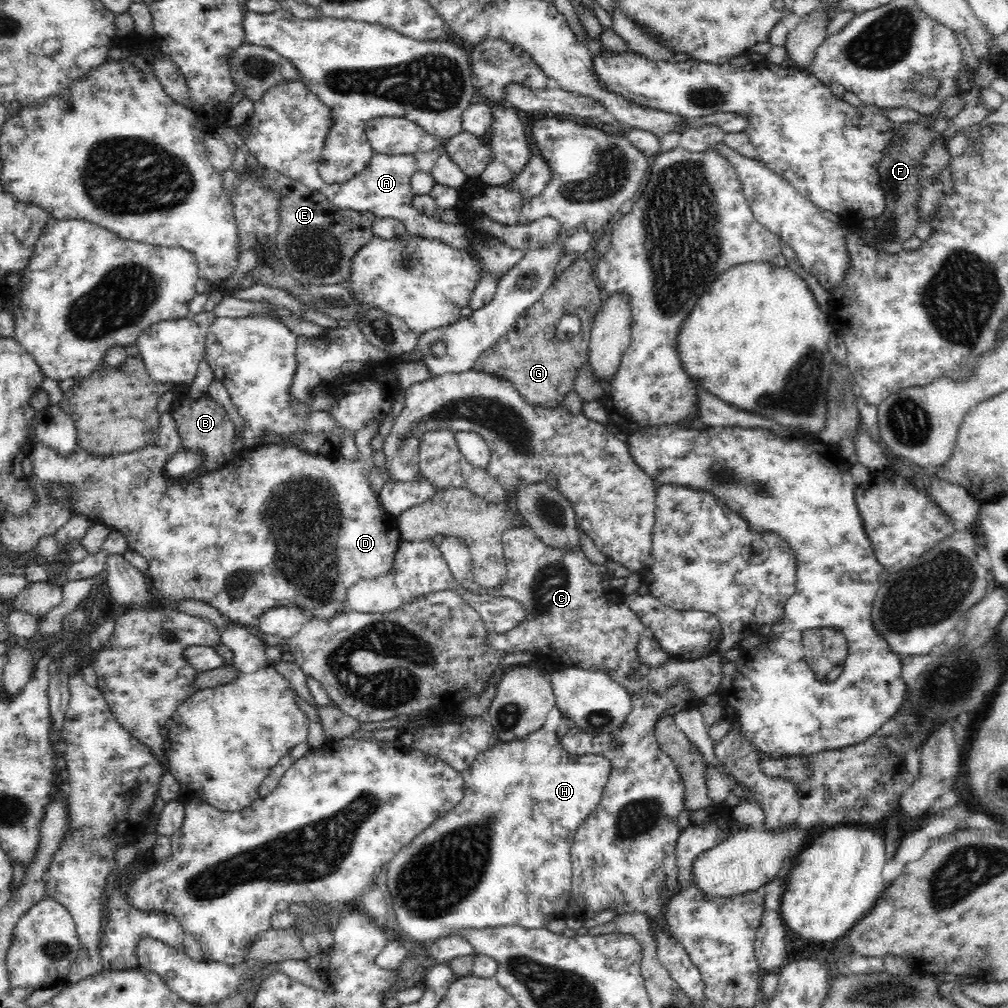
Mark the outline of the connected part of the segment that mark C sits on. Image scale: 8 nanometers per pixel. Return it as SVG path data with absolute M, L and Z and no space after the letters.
M520 525L519 527L508 528L503 532L501 541L503 542L503 553L505 554L505 565L507 568L506 580L499 587L484 588L476 584L473 578L473 560L469 546L460 538L444 537L439 544L442 558L446 561L453 577L464 587L472 592L480 594L488 593L498 597L506 597L517 600L526 613L526 620L520 622L518 627L506 634L497 634L490 631L488 633L488 647L494 649L496 653L504 655L516 652L531 652L534 656L533 664L536 667L549 666L555 671L558 667L564 668L566 665L576 668L590 669L594 672L603 672L610 676L610 679L618 682L630 695L648 691L650 693L667 693L675 683L686 683L692 690L691 708L702 703L702 698L710 694L722 692L721 674L722 661L720 654L712 655L692 660L672 659L667 663L660 664L656 668L651 668L646 676L633 676L637 666L640 664L638 657L639 640L644 636L651 636L649 631L642 625L642 621L635 612L625 603L625 599L620 589L612 588L610 581L613 579L612 573L608 572L605 565L590 563L584 556L580 548L578 550L561 550L548 544L544 544L534 533L533 529Z

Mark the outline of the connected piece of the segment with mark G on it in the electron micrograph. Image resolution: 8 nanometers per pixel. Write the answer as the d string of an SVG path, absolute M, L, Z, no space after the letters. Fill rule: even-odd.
M588 256L577 258L538 302L522 312L516 324L492 348L482 352L473 369L514 383L518 393L531 405L556 408L573 389L578 370L588 362L588 344L595 313L602 306L603 299L595 278L593 260ZM575 313L580 315L580 332L561 341L556 336L556 324L562 316Z

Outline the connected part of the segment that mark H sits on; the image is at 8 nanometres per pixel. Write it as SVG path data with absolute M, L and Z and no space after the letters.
M542 728L537 730L536 732L532 732L530 736L524 738L524 740L510 740L510 742L498 742L498 744L494 744L491 746L489 750L482 752L477 758L476 761L468 768L461 772L461 775L464 779L464 792L462 800L450 811L447 816L439 818L435 820L426 830L420 832L420 834L414 837L414 840L403 846L394 858L390 860L388 863L388 867L386 868L387 874L387 887L392 897L392 901L394 902L394 915L396 918L393 920L395 925L401 928L401 931L404 934L408 934L410 938L415 938L416 942L423 948L426 947L431 941L434 941L438 938L444 938L452 936L452 934L456 934L458 930L484 930L486 928L498 928L501 926L510 926L510 924L517 924L518 926L522 926L524 928L544 928L549 922L552 920L556 920L558 918L563 917L564 913L567 911L568 905L573 902L571 897L571 884L573 879L573 870L571 864L571 846L574 840L574 835L577 832L577 828L580 826L580 823L596 808L598 802L602 798L602 794L604 792L604 788L606 786L606 782L608 782L608 778L611 772L611 763L604 757L600 755L583 755L583 756L570 756L566 751L564 751L561 743L558 742L558 735L556 732L546 731Z

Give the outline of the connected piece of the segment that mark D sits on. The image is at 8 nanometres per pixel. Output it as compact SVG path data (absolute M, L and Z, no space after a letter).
M171 412L162 414L159 420L158 442L136 451L116 454L116 456L94 456L84 448L78 448L78 452L74 452L70 456L60 456L48 445L34 441L28 458L33 466L32 478L65 486L69 490L71 508L76 513L90 517L94 523L104 523L106 526L119 530L126 537L128 548L148 560L147 576L152 580L152 586L160 592L164 602L177 605L178 602L181 603L182 600L190 600L190 598L201 600L214 607L220 615L228 617L230 621L240 622L242 626L253 628L262 634L260 627L258 627L258 618L264 615L268 609L280 606L298 607L310 619L316 617L320 620L330 620L330 618L338 616L338 613L346 611L344 606L346 593L353 584L356 584L358 580L384 576L392 568L398 545L402 542L397 515L388 512L382 506L379 495L374 493L372 486L368 483L370 482L368 474L370 474L373 466L373 450L370 443L374 436L379 436L379 424L376 421L369 421L354 434L357 444L357 461L346 460L341 454L336 458L329 458L320 455L306 455L302 449L296 449L292 446L260 445L236 453L227 464L212 469L212 472L204 472L190 482L181 482L179 477L168 476L165 473L166 462L178 452L181 443L176 421L174 421Z

